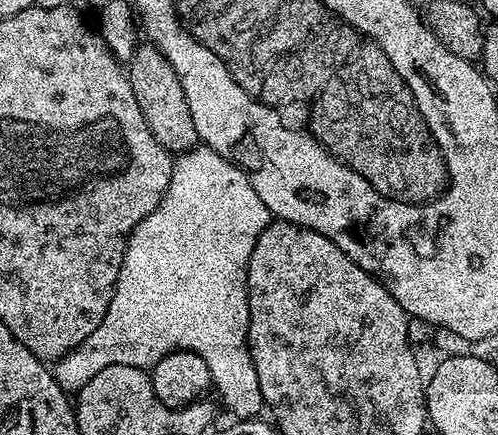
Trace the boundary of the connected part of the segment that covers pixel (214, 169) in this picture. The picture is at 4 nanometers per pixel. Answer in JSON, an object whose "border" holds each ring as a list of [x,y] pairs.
{"border":[[[203,144],[197,145],[194,150],[184,151],[172,163],[170,184],[166,188],[158,208],[154,208],[154,212],[150,212],[150,216],[143,218],[132,229],[132,234],[124,249],[124,259],[122,260],[122,268],[118,272],[114,296],[110,300],[110,308],[106,308],[106,316],[102,316],[102,324],[98,324],[98,328],[94,328],[94,332],[90,332],[90,336],[86,336],[86,340],[82,340],[82,344],[78,344],[78,348],[74,348],[69,354],[63,354],[51,363],[50,369],[56,383],[65,392],[79,392],[86,384],[90,384],[90,380],[94,380],[94,376],[98,376],[98,372],[102,372],[102,368],[110,368],[114,364],[151,368],[170,352],[189,350],[202,356],[202,360],[206,360],[206,368],[210,368],[212,386],[220,393],[221,399],[219,398],[219,401],[222,406],[222,401],[224,401],[224,406],[233,414],[231,416],[233,419],[259,419],[265,413],[266,407],[262,400],[262,387],[258,384],[258,372],[254,372],[254,360],[250,356],[250,348],[248,347],[248,261],[254,252],[254,244],[258,244],[258,236],[262,236],[262,232],[273,221],[273,218],[274,216],[268,211],[266,204],[262,204],[262,200],[258,200],[258,192],[254,192],[250,180],[240,171],[240,167]]]}

